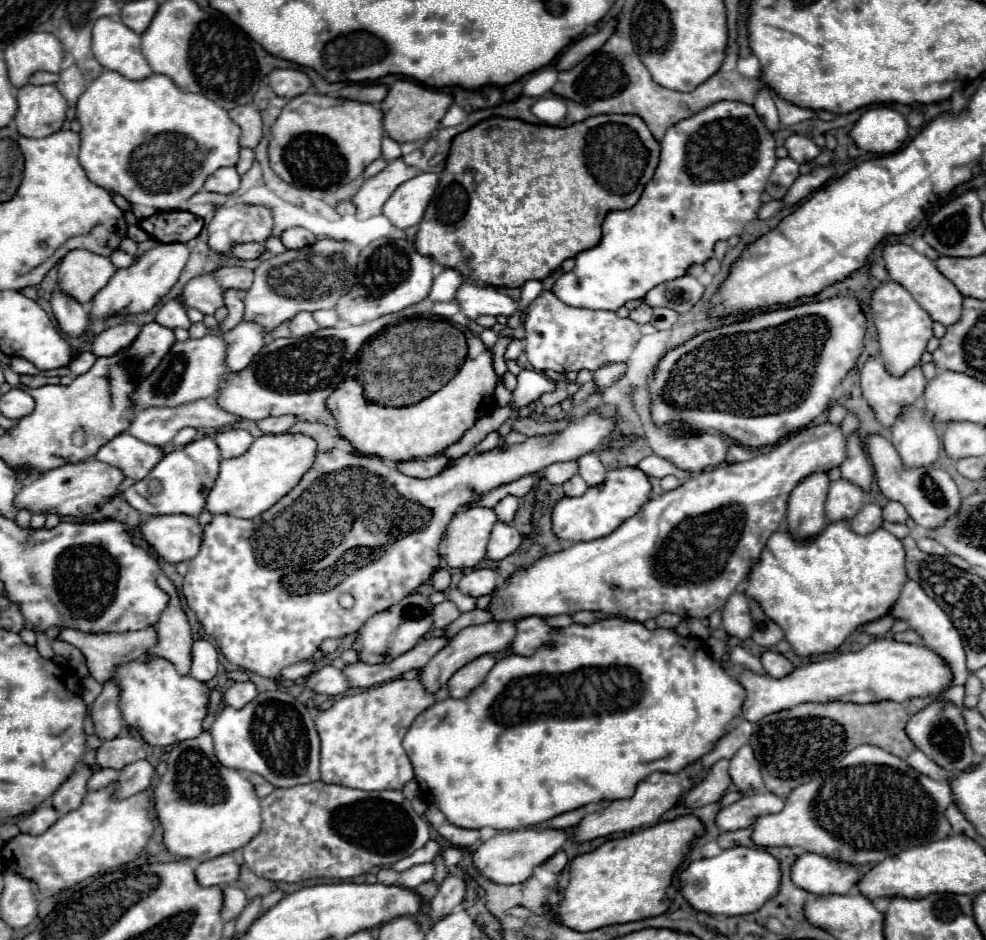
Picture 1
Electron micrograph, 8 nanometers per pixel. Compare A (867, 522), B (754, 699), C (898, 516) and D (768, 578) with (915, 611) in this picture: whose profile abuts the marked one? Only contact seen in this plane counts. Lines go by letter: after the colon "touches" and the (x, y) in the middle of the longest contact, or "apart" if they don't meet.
A: apart
B: touches (941, 659)
C: apart
D: touches (898, 595)

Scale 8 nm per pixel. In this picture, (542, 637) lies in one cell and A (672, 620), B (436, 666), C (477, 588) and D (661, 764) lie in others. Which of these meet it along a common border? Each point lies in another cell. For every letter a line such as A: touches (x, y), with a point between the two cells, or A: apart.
A: apart
B: touches (515, 635)
C: apart
D: touches (536, 649)

